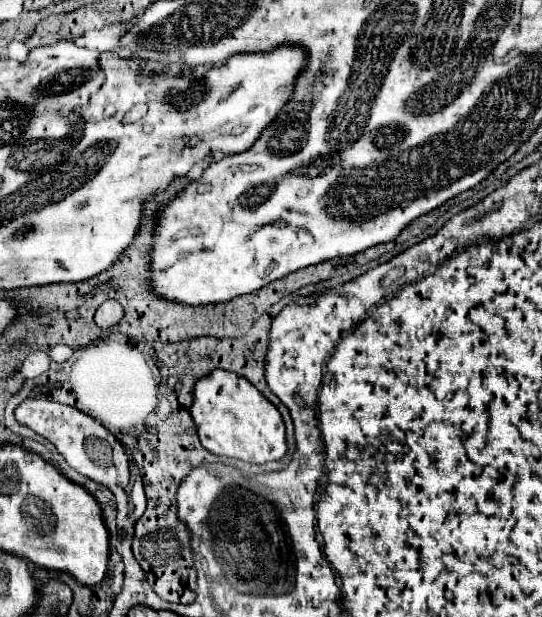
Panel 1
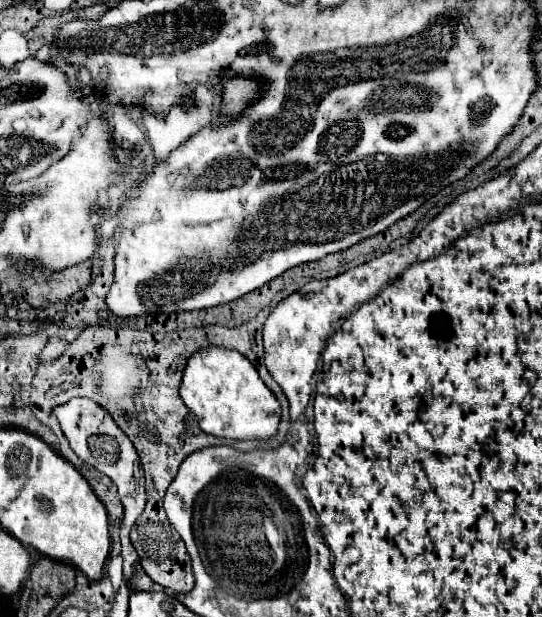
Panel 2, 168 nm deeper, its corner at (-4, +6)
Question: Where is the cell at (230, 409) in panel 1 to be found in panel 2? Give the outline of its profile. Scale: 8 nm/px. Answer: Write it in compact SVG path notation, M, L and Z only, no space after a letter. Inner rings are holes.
M203 347L201 351L195 351L185 365L181 389L181 399L185 405L195 413L199 427L205 433L221 435L227 439L265 439L277 433L279 421L281 421L281 407L275 399L275 395L267 389L267 385L257 375L257 369L239 353L225 347Z

